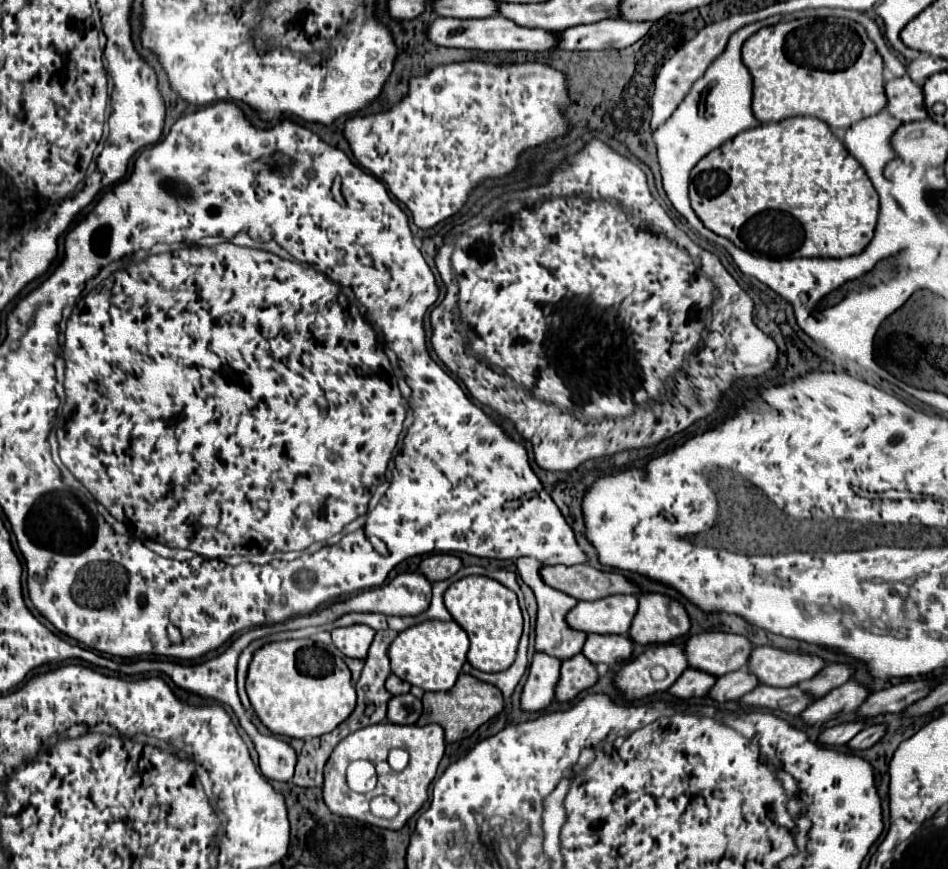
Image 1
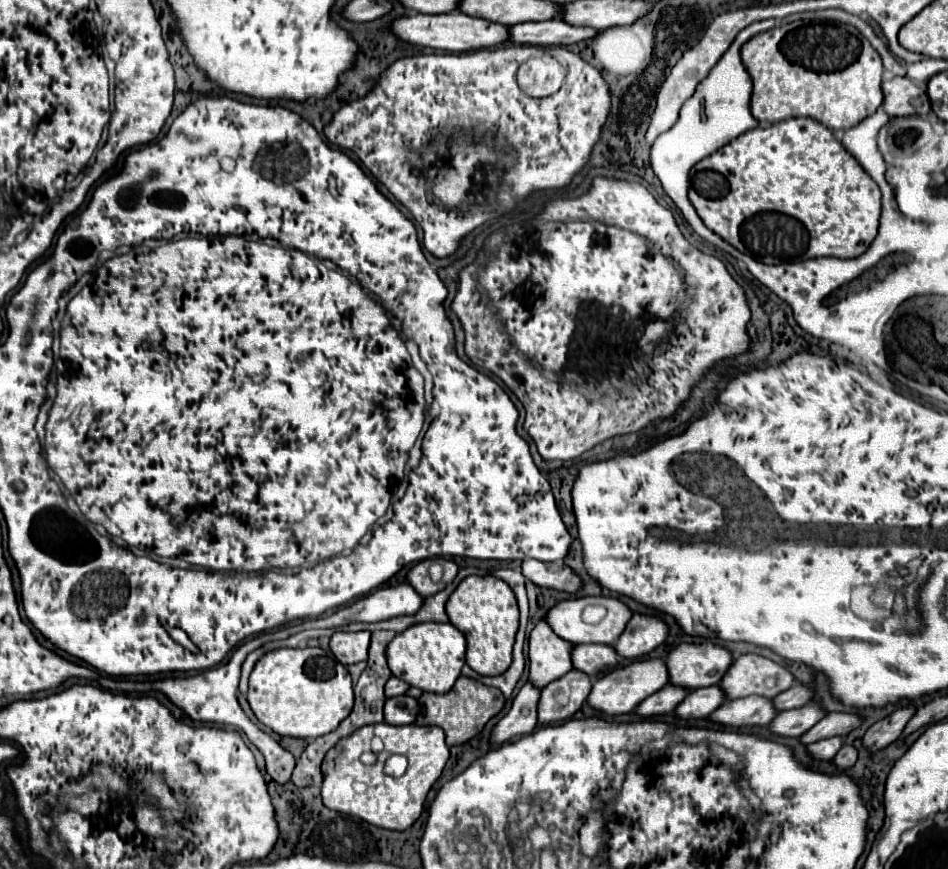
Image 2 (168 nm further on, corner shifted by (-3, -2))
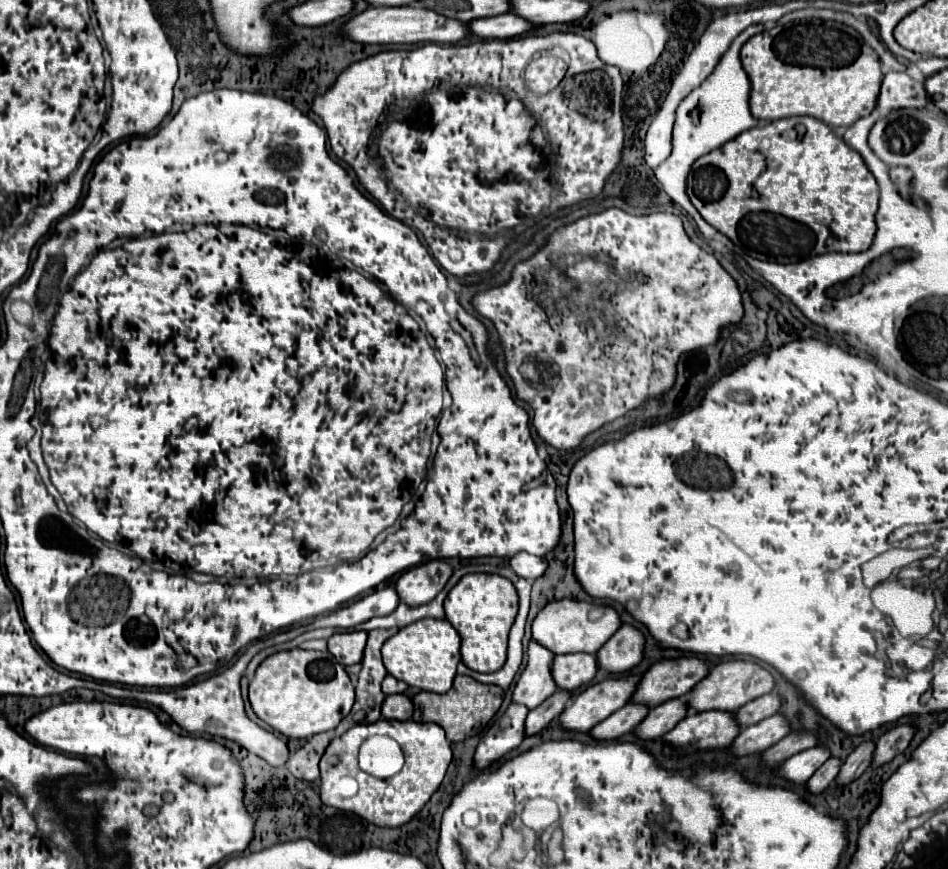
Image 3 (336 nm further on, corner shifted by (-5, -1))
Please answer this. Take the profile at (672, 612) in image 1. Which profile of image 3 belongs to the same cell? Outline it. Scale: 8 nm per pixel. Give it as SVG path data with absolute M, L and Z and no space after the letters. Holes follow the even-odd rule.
M624 624L606 642L606 646L602 646L598 650L598 654L596 654L598 666L606 668L612 674L628 672L630 668L640 664L640 660L644 658L644 644L646 644L644 634L638 628Z

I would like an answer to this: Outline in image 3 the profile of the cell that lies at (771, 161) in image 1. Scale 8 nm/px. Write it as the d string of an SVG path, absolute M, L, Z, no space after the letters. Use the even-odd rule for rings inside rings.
M796 116L796 118L782 118L776 122L770 122L766 126L756 126L750 128L746 132L742 132L740 136L736 136L734 140L726 142L724 146L720 146L718 150L712 150L710 154L698 158L692 166L690 178L688 178L688 196L692 200L692 204L698 208L698 212L702 214L704 220L710 220L710 224L714 224L714 228L718 228L724 236L728 236L736 246L740 246L748 256L752 258L760 258L760 260L770 260L770 262L796 262L808 256L816 256L828 250L836 250L836 252L864 252L870 248L874 234L876 234L876 210L878 210L878 184L874 180L874 176L870 174L870 170L866 168L862 156L858 152L854 152L852 148L848 148L848 144L842 138L836 138L834 132L820 120L810 118L810 116Z

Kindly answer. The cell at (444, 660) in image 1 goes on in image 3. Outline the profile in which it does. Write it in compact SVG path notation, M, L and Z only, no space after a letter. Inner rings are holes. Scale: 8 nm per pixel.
M424 618L402 630L398 630L392 638L388 638L382 646L382 658L388 674L406 682L408 686L416 686L420 690L430 690L444 694L452 688L452 680L456 676L456 666L460 664L460 634L448 620Z

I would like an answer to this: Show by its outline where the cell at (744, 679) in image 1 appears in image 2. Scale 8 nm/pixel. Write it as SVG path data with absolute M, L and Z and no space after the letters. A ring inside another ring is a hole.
M712 685L708 689L696 689L688 693L684 701L680 701L680 705L676 705L674 715L678 719L704 719L716 709L716 705L724 701L724 691L718 689L718 685Z

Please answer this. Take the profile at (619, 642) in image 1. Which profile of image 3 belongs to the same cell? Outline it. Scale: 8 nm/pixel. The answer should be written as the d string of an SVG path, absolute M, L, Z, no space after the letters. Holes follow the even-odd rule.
M570 654L570 656L556 656L552 662L554 682L558 688L576 690L592 682L598 672L598 660L590 654Z

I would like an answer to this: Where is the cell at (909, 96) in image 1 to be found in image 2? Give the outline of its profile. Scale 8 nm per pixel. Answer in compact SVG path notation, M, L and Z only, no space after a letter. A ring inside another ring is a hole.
M894 77L882 83L884 89L884 111L890 117L922 115L930 111L930 103L924 99L922 89L908 77Z

